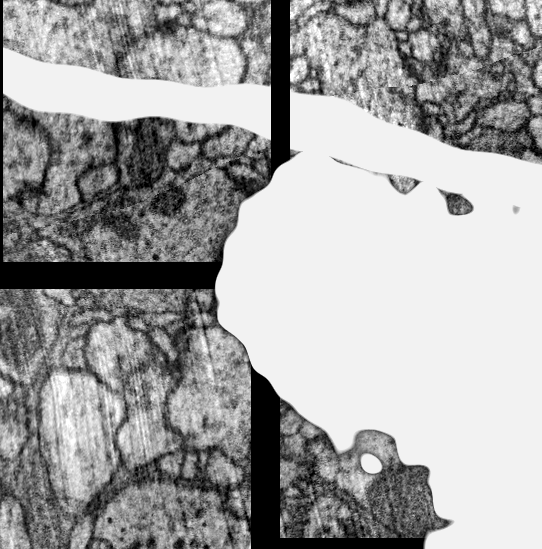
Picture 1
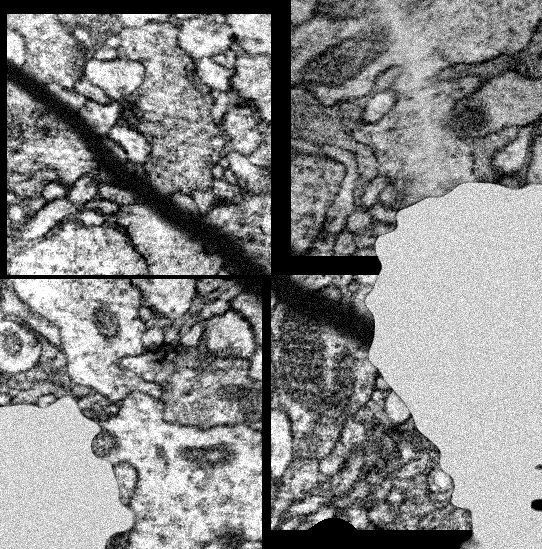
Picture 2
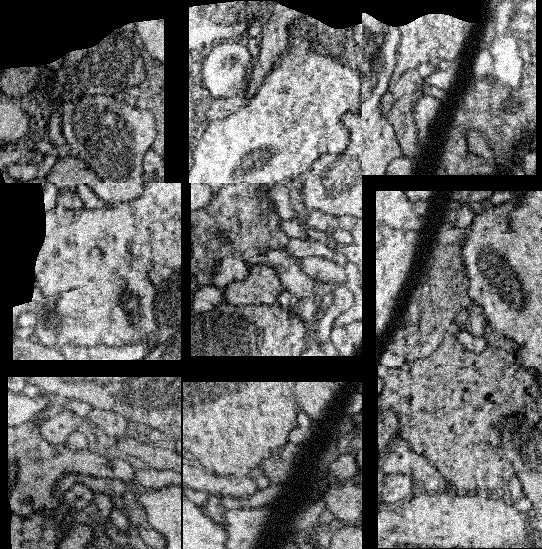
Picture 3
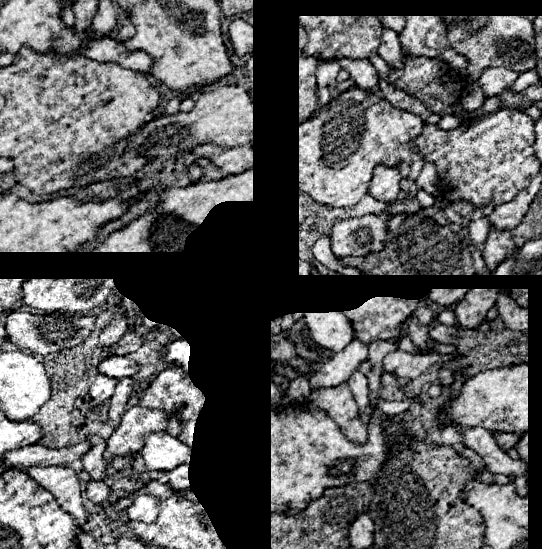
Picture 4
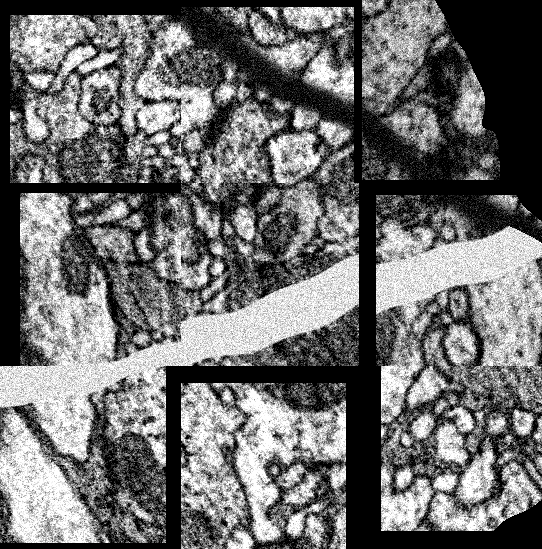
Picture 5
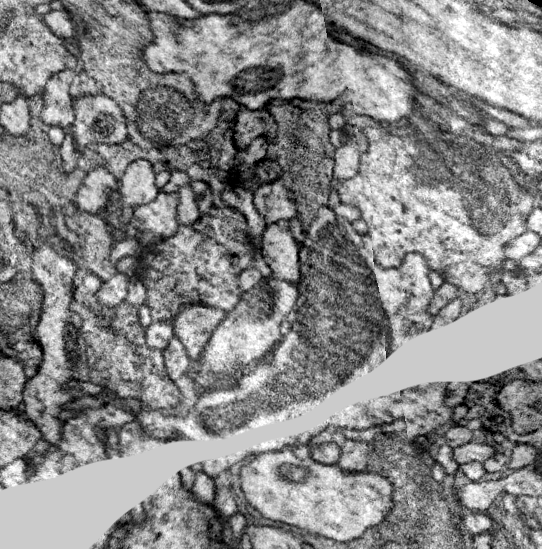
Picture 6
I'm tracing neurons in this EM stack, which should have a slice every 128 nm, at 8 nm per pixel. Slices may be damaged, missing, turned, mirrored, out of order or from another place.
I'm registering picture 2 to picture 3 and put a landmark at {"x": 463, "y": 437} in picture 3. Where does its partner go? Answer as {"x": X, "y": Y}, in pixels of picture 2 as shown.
{"x": 474, "y": 169}

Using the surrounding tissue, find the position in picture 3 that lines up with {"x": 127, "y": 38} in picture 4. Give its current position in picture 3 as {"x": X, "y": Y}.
{"x": 422, "y": 499}

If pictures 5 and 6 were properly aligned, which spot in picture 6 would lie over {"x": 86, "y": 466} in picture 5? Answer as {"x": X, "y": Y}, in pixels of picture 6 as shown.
{"x": 453, "y": 111}

